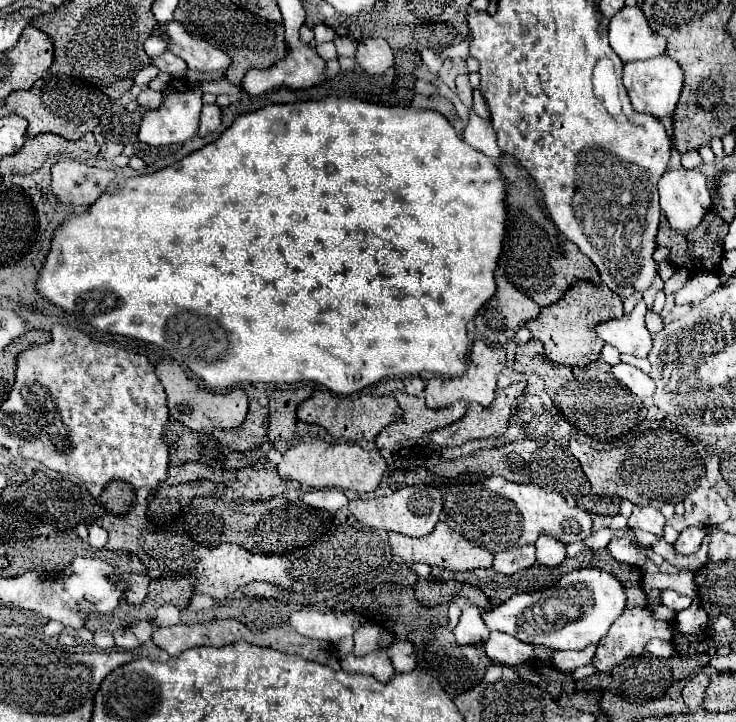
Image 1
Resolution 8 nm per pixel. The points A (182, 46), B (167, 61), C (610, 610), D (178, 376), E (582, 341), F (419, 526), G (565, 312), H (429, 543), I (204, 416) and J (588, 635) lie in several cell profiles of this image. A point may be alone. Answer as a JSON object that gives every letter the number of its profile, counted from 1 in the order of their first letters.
{"A":1,"B":2,"C":3,"D":4,"E":5,"F":6,"G":5,"H":7,"I":4,"J":3}

